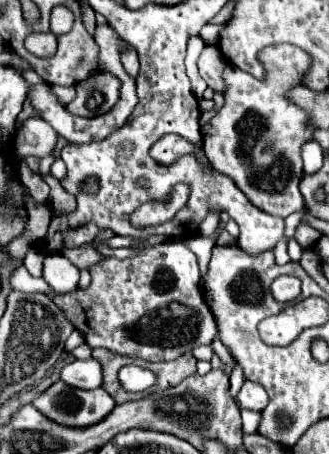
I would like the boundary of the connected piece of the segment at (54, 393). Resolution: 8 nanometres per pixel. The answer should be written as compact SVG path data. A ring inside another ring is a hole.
M61 379L33 399L33 407L65 427L89 427L113 411L113 397L103 389L75 389Z

